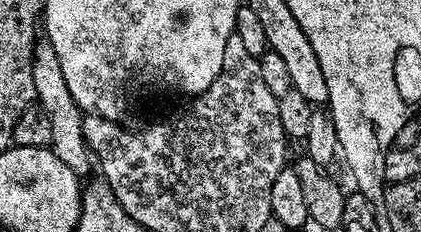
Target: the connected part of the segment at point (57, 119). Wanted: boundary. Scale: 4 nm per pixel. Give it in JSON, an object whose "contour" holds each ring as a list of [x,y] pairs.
{"contour":[[[42,40],[35,45],[34,63],[32,63],[32,80],[36,84],[36,102],[44,108],[48,120],[52,124],[52,140],[49,149],[54,151],[72,172],[79,176],[86,176],[92,170],[92,155],[84,140],[82,119],[83,110],[72,100],[72,92],[68,92],[68,84],[64,82],[64,72],[60,70],[60,60],[48,40]]]}

